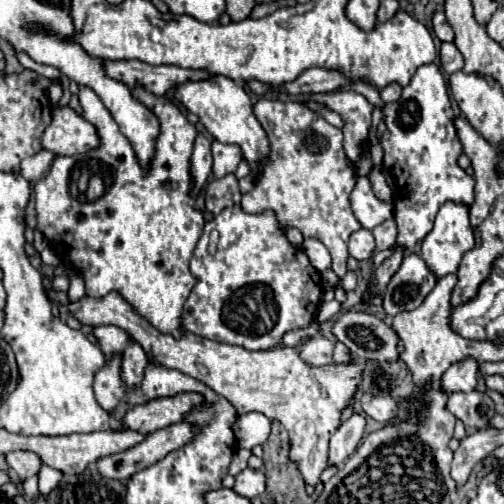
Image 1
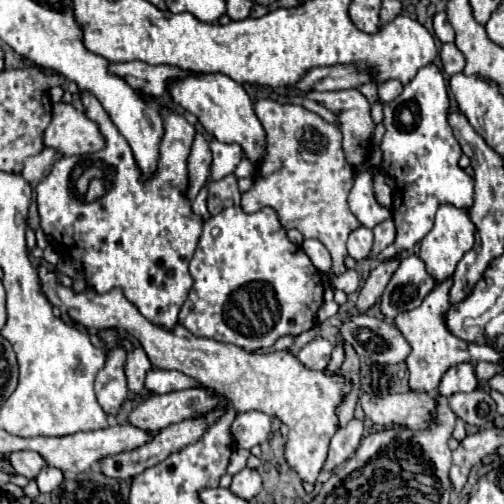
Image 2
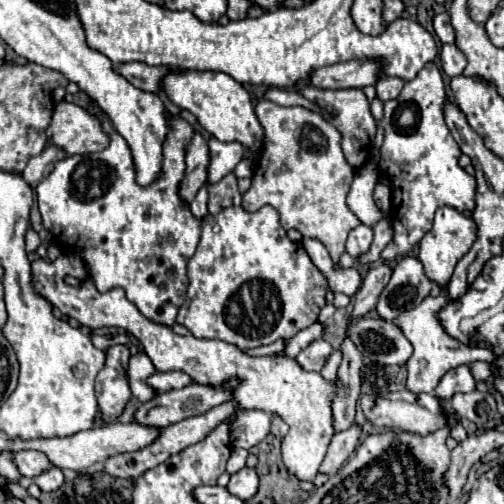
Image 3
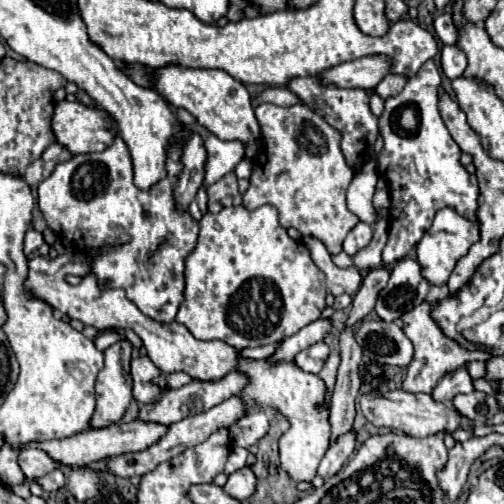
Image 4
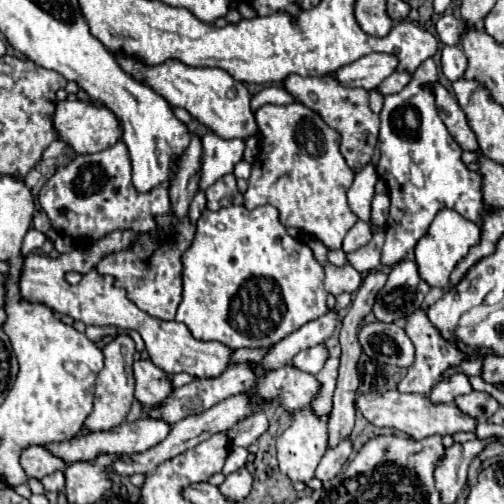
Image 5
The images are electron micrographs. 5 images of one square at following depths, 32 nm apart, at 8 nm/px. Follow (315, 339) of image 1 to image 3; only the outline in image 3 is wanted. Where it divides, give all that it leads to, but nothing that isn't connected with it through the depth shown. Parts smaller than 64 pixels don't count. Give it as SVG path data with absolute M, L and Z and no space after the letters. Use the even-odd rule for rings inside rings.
M316 340L316 344L310 344L308 348L304 348L298 356L296 356L296 362L308 370L308 372L320 372L328 360L332 352L332 346L324 340Z

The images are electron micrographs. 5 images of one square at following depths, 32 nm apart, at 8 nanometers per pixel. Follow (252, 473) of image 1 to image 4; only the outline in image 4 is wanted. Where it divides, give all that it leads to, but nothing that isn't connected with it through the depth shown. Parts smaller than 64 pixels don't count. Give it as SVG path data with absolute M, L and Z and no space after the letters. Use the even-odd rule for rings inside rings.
M244 466L238 472L228 476L222 490L236 500L246 500L254 492L254 486L256 486L256 476L252 474L252 470L248 466Z

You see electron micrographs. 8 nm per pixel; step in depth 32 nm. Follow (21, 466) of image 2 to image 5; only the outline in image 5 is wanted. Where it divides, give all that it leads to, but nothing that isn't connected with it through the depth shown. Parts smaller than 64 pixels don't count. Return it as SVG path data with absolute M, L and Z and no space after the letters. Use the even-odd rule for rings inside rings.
M30 446L22 452L20 464L26 470L30 478L44 478L56 470L66 470L66 462L58 456L54 456L48 448L44 446Z

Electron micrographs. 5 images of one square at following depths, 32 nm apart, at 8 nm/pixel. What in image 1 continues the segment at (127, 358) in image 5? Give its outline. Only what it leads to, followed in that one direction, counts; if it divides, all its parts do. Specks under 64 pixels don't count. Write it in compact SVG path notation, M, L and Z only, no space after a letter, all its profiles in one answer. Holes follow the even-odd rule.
M114 354L106 362L106 366L102 370L98 370L98 374L94 378L96 400L106 412L112 412L126 394L126 388L124 388L126 384L120 376L120 364L122 364L122 354Z

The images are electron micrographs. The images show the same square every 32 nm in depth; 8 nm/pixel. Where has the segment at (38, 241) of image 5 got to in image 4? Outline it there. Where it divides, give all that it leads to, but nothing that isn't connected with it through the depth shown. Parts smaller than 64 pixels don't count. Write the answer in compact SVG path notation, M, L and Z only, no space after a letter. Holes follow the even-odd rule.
M30 228L26 232L26 238L24 238L24 254L30 254L30 252L38 250L42 244L44 244L44 236L40 232L36 232L34 228Z

